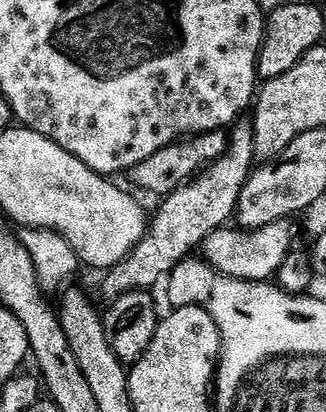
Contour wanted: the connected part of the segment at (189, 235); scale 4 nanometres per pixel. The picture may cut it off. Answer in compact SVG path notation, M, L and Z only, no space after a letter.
M229 143L222 158L215 160L195 180L188 181L181 188L175 188L169 196L159 201L160 209L157 210L148 233L137 239L128 257L115 264L105 275L108 277L104 280L104 292L108 298L123 296L125 292L152 290L159 280L160 284L168 276L176 264L195 253L211 232L231 221L242 186L254 171L254 148L251 143L248 144Z

